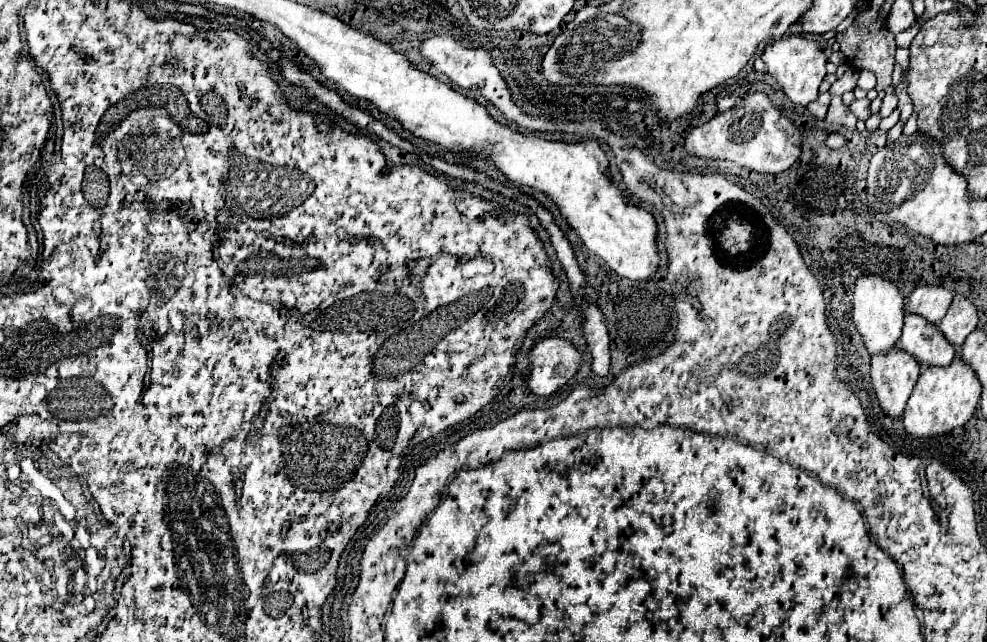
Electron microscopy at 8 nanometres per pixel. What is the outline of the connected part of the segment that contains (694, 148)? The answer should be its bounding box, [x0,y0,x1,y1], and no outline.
[686,93,802,173]

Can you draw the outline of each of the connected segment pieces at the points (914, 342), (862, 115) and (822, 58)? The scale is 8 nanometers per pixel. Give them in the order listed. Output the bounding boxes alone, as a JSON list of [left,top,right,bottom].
[[898,313,956,367],[850,99,872,119],[762,35,826,105]]

